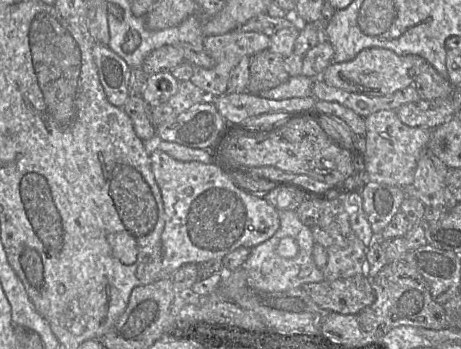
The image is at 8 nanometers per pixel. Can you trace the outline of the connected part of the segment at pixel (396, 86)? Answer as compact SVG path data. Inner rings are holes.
M381 47L360 51L347 62L331 63L320 75L328 85L353 93L368 96L386 96L413 85L416 76L426 66L427 61L418 55L398 55Z

